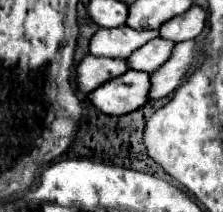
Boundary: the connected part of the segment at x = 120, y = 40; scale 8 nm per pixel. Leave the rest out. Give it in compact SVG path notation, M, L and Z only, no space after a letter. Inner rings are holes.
M129 26L101 28L89 44L89 54L109 58L129 58L139 46L157 38L159 30L131 30Z

